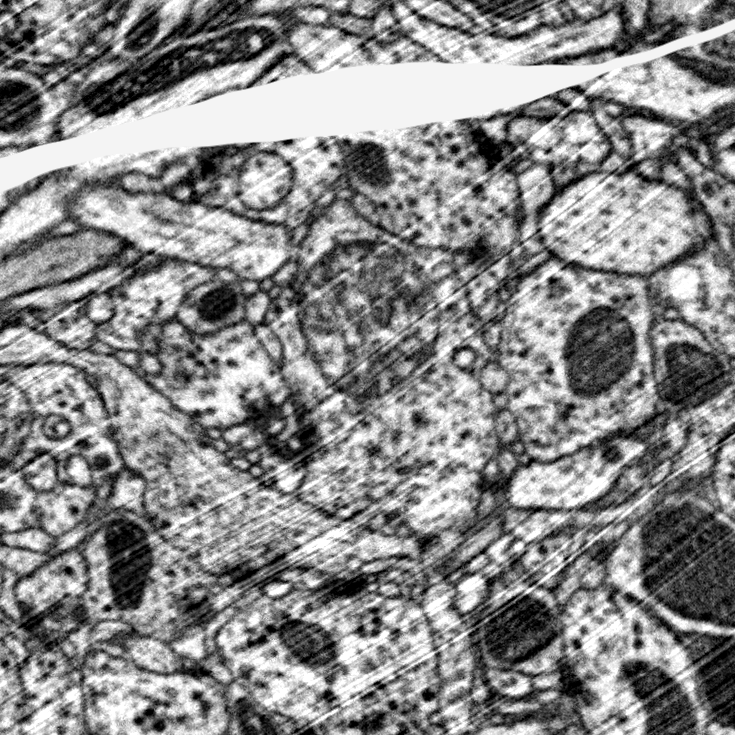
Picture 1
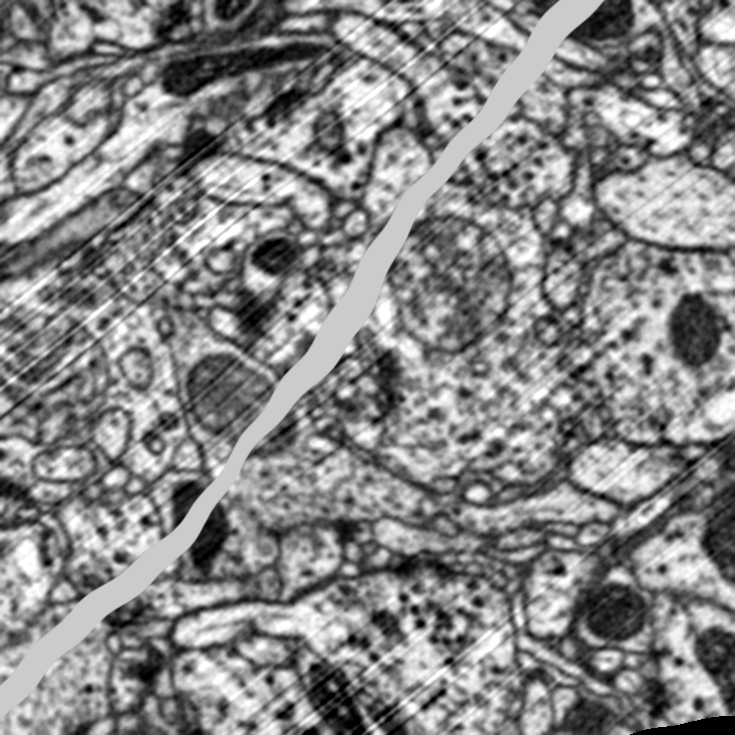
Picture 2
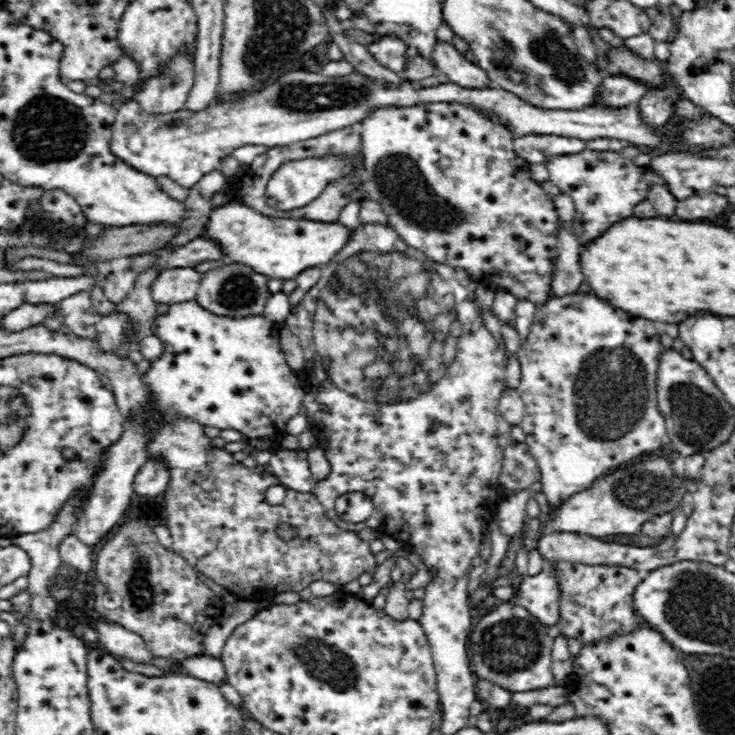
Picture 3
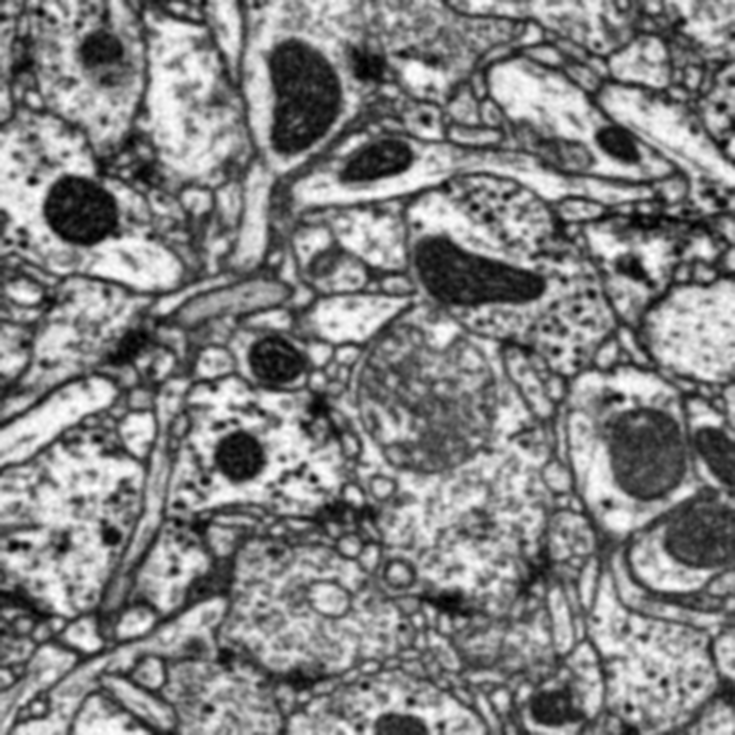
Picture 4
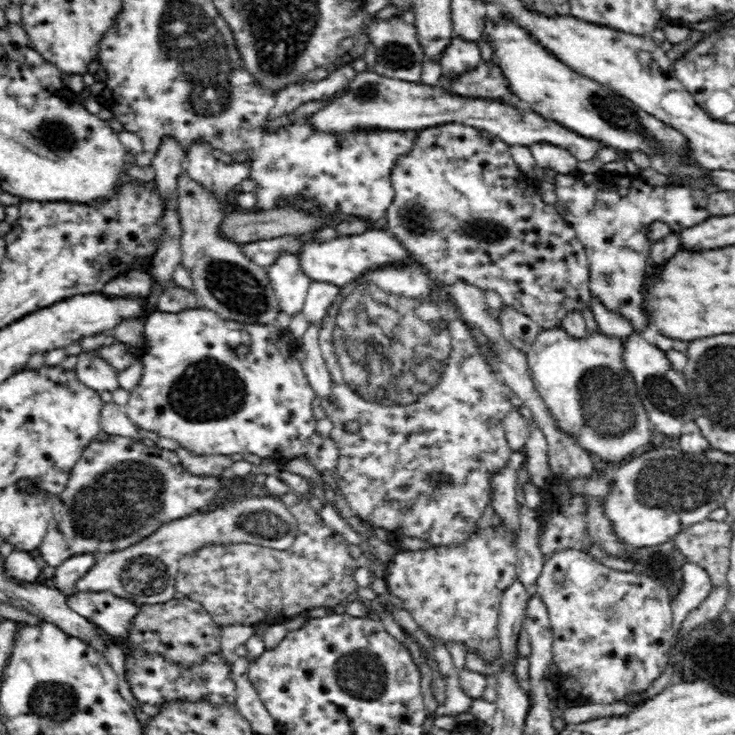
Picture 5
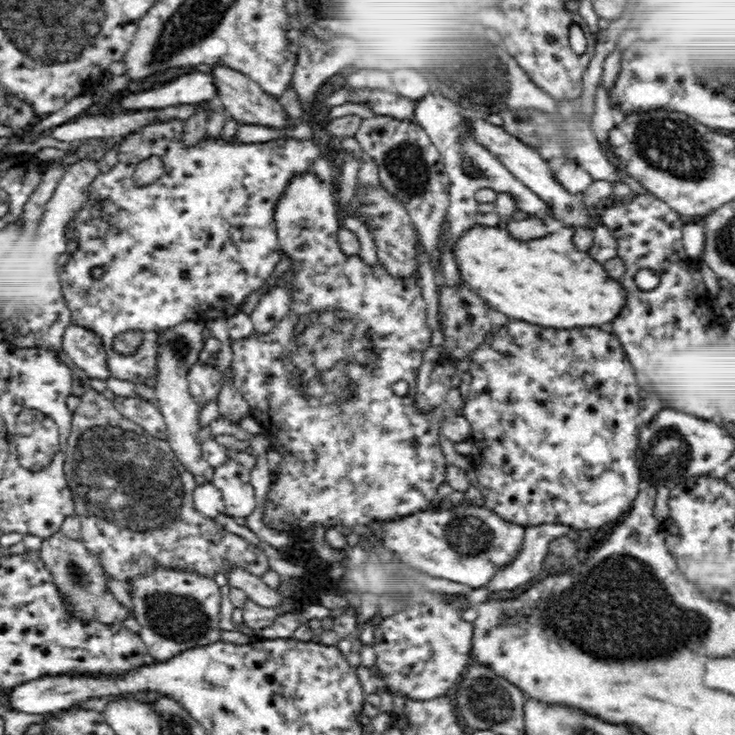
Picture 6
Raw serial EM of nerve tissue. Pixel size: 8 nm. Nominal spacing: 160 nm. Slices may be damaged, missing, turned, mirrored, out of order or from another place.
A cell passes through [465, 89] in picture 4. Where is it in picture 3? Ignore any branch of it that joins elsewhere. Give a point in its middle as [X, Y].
[449, 62]

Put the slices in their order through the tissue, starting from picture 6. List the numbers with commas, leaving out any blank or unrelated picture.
6, 2, 1, 3, 4, 5

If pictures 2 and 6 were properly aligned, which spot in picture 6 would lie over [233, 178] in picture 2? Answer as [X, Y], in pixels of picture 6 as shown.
[143, 264]

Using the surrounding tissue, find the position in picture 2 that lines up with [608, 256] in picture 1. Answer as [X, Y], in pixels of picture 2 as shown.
[698, 248]

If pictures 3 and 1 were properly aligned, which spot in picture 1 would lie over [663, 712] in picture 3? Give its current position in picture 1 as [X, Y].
[668, 691]

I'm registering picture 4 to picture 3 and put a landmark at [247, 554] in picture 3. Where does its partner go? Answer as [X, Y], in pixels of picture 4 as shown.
[295, 624]

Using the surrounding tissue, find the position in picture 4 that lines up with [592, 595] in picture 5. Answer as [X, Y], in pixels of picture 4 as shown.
[641, 649]

